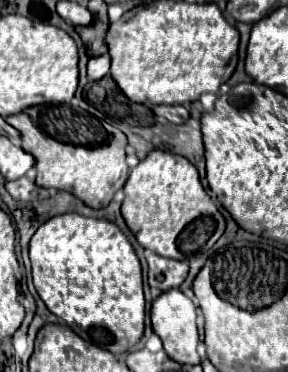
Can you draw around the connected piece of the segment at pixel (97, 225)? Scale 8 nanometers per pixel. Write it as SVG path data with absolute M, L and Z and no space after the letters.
M79 213L55 215L31 237L29 259L39 297L81 339L113 355L123 355L143 337L141 263L117 225Z

